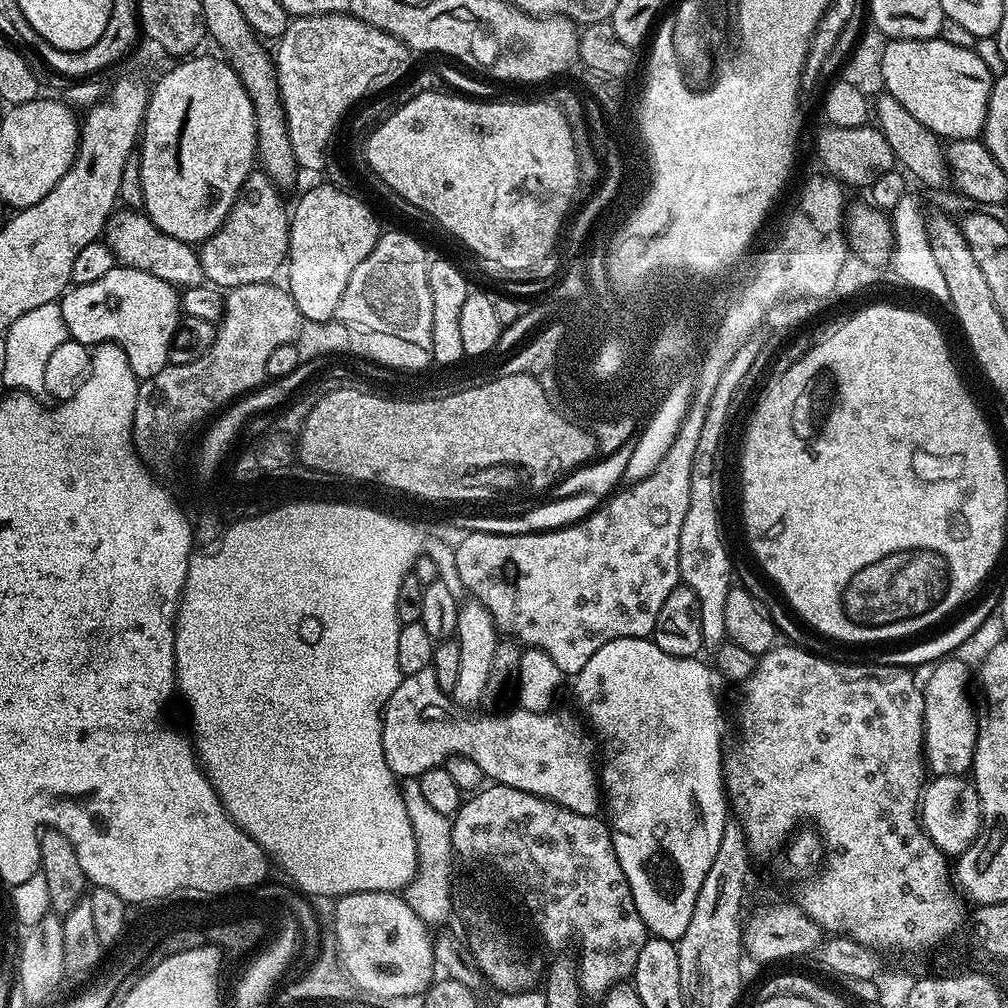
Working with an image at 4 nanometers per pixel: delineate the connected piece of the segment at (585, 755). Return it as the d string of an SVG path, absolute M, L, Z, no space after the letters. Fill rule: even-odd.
M433 667L418 670L418 674L401 679L384 707L382 750L386 754L386 762L398 778L419 778L426 774L426 770L447 765L454 756L469 756L478 762L489 781L505 784L509 790L529 792L543 800L552 800L574 814L597 815L602 808L602 789L598 760L592 757L593 737L585 721L568 712L531 712L519 706L513 708L513 712L504 712L501 716L471 716L467 707L457 704L449 693L439 688Z

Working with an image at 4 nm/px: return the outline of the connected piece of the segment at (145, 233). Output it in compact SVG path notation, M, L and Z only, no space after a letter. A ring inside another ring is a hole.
M117 211L108 221L106 243L114 250L121 265L141 268L146 274L154 274L154 278L162 278L162 282L170 282L177 290L205 283L199 251L178 238L170 238L170 234L162 234L162 230L158 230L158 226L154 226L154 222L143 211Z

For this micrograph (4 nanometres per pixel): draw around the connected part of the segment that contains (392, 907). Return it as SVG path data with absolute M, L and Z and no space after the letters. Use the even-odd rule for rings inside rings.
M355 892L339 897L336 904L336 951L344 963L349 980L357 989L381 998L402 998L406 994L419 996L428 991L433 983L434 961L432 958L433 937L428 937L429 925L422 922L404 900L394 892Z

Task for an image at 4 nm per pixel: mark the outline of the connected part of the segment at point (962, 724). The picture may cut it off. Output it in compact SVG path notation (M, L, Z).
M945 658L931 669L928 681L923 681L924 694L924 762L933 777L964 776L972 767L976 749L976 730L978 727L978 708L968 697L968 668L957 658Z

